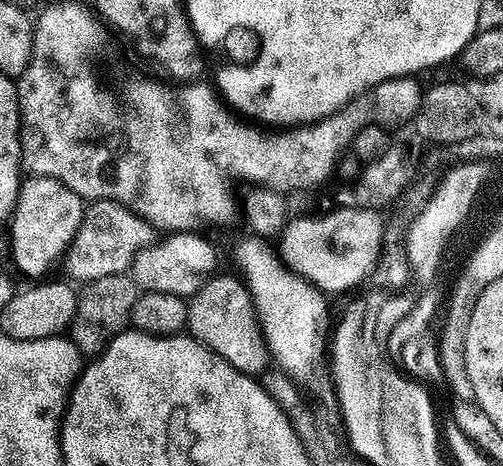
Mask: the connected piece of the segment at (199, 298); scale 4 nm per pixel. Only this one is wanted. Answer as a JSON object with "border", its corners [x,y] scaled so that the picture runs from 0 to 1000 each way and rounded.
{"border":[[[435,584],[414,597],[390,631],[378,633],[372,648],[370,715],[463,781],[471,798],[515,807],[533,792],[541,775],[539,749],[523,719],[523,697],[515,691],[499,627],[475,597],[473,601],[459,588]]]}

